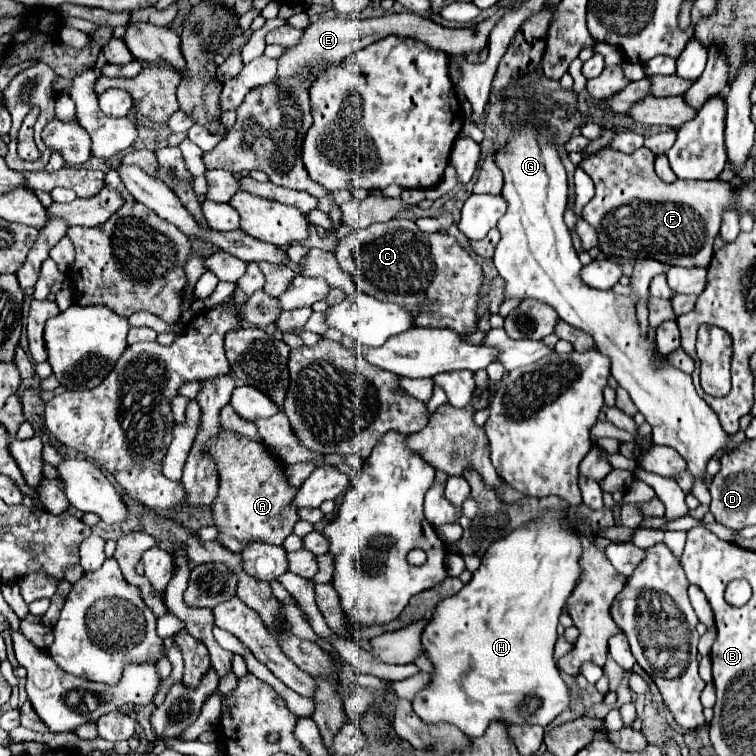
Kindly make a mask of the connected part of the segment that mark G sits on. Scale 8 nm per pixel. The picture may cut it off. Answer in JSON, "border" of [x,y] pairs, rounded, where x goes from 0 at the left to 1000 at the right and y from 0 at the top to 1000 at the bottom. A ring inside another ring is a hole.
{"border":[[[696,157],[693,163],[680,165],[677,181],[675,181],[672,189],[669,189],[669,202],[659,202],[659,205],[656,205],[656,213],[659,213],[659,221],[661,221],[664,229],[667,229],[664,261],[669,261],[669,266],[672,266],[672,279],[669,279],[667,287],[659,292],[659,303],[661,303],[661,311],[664,311],[664,313],[661,313],[659,329],[656,329],[656,335],[653,335],[653,353],[659,356],[661,366],[667,369],[667,390],[669,390],[669,396],[680,396],[680,393],[683,393],[683,396],[690,396],[690,398],[693,398],[693,396],[712,396],[712,398],[728,403],[728,406],[741,417],[743,425],[749,425],[749,427],[754,427],[754,430],[759,430],[759,433],[765,433],[765,435],[770,435],[770,438],[778,438],[778,440],[786,446],[788,456],[810,475],[810,499],[820,507],[820,512],[825,512],[825,515],[831,517],[831,522],[833,522],[833,528],[839,530],[841,541],[844,541],[844,544],[854,552],[854,557],[862,562],[862,570],[865,570],[862,581],[865,581],[865,586],[868,586],[868,589],[889,591],[889,594],[894,594],[894,597],[907,607],[910,623],[913,623],[913,628],[918,631],[918,639],[915,639],[915,649],[913,649],[913,652],[915,652],[929,668],[939,668],[940,656],[933,640],[934,615],[937,615],[939,607],[944,607],[952,597],[958,597],[958,594],[963,591],[963,586],[968,583],[968,575],[963,575],[963,573],[955,567],[950,549],[947,549],[947,546],[939,541],[939,536],[921,520],[921,515],[918,515],[918,509],[915,509],[915,499],[907,496],[907,493],[902,493],[902,491],[897,491],[897,488],[892,488],[892,485],[886,485],[886,483],[881,480],[878,472],[873,472],[868,464],[860,464],[860,451],[857,451],[857,448],[847,448],[847,435],[844,435],[844,425],[841,425],[841,411],[839,411],[839,401],[833,398],[833,393],[815,390],[815,388],[810,388],[810,385],[780,382],[780,380],[770,377],[770,372],[765,372],[765,356],[770,353],[770,348],[767,348],[767,343],[765,343],[765,337],[762,337],[762,332],[759,332],[759,327],[757,327],[757,313],[754,313],[754,306],[751,306],[751,300],[749,300],[749,295],[746,295],[746,279],[749,279],[749,263],[751,263],[751,239],[749,239],[749,226],[746,226],[746,221],[743,221],[743,213],[741,213],[741,208],[738,208],[738,197],[730,192],[730,173],[728,173],[728,168],[722,168],[722,165],[717,165],[717,163],[706,163],[706,160],[701,160],[701,157]],[[865,472],[873,472],[873,475],[876,475],[876,485],[873,485],[873,488],[862,488],[862,475],[865,475]]]}

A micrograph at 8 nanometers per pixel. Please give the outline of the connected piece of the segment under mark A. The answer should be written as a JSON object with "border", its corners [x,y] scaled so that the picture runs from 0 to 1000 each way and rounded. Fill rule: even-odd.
{"border":[[[291,573],[288,581],[278,583],[278,599],[283,599],[291,623],[291,647],[283,660],[283,694],[291,700],[291,718],[310,731],[320,731],[331,716],[373,721],[394,689],[384,673],[392,647],[378,639],[373,612],[347,589],[320,583],[310,573]]]}

